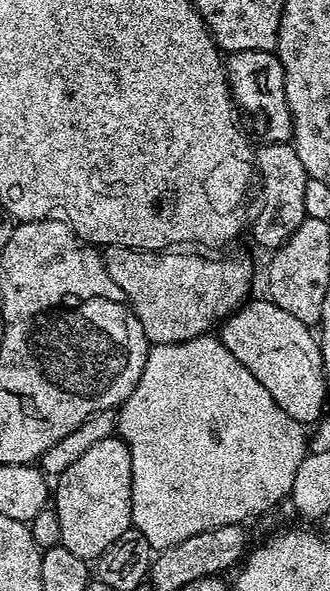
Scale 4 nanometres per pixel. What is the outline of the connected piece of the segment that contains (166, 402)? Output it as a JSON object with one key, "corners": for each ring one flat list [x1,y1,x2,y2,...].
{"corners":[[216,334,200,335,191,341,182,343,158,343,150,346,147,353,147,361,143,365,143,373,139,373,139,381,135,389,130,393,125,402,116,412,116,434,128,445,131,453,131,517,132,528,138,530,147,539,147,544,154,552,166,551,168,547,174,547,180,539,191,537,200,531,206,531,219,525,231,525,232,523,244,524,245,519,252,515,261,515,268,507,273,507,281,498,288,496,293,489,295,473,299,473,299,465,307,454,305,448,305,431,302,424,297,423,279,405,275,405,275,397,251,377,251,372,239,361,235,361,235,353,231,349,219,345]]}

